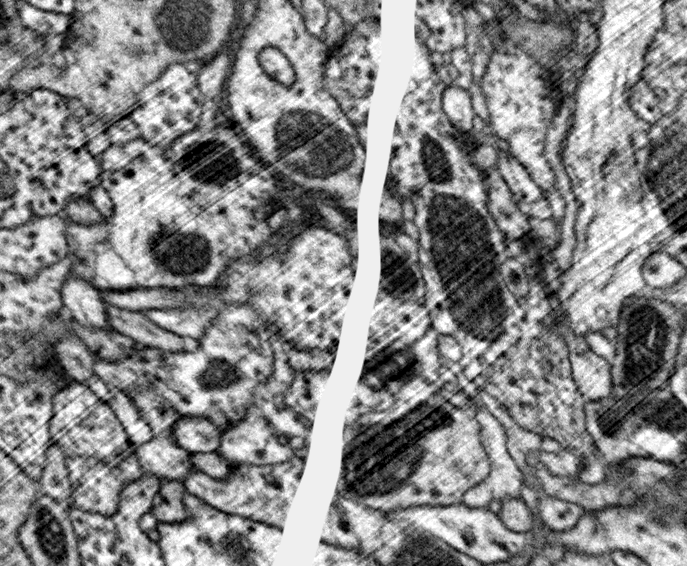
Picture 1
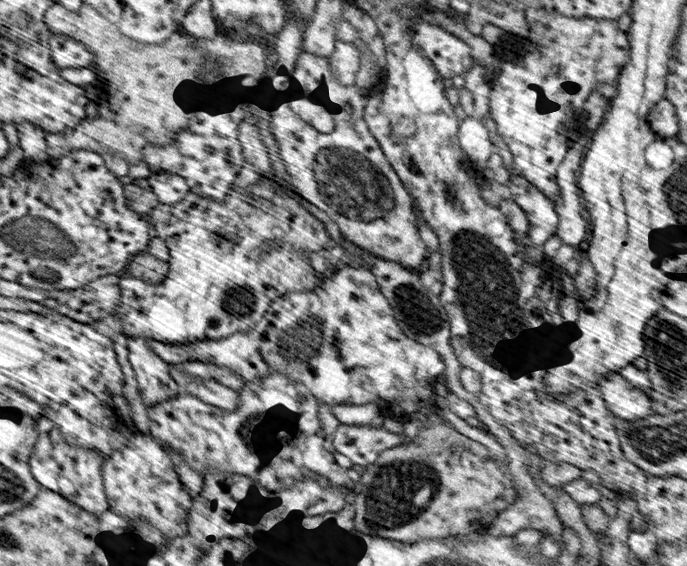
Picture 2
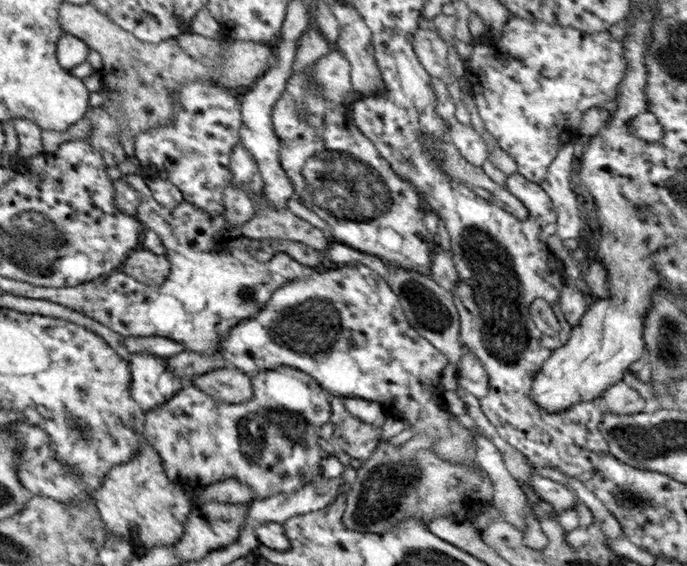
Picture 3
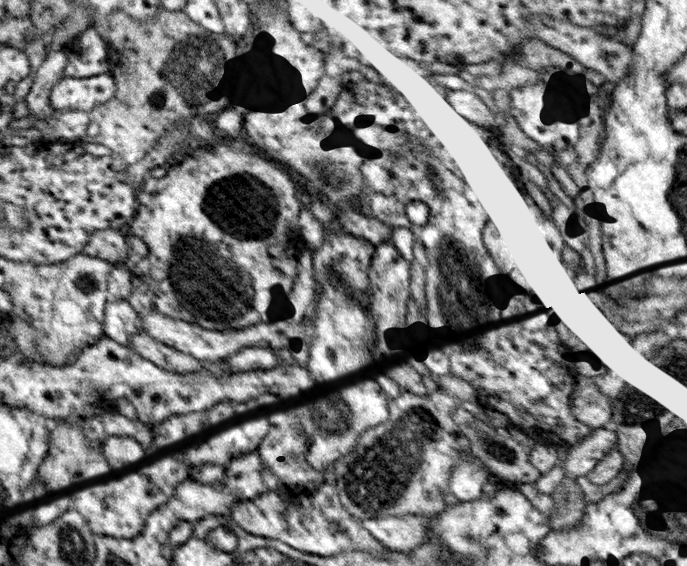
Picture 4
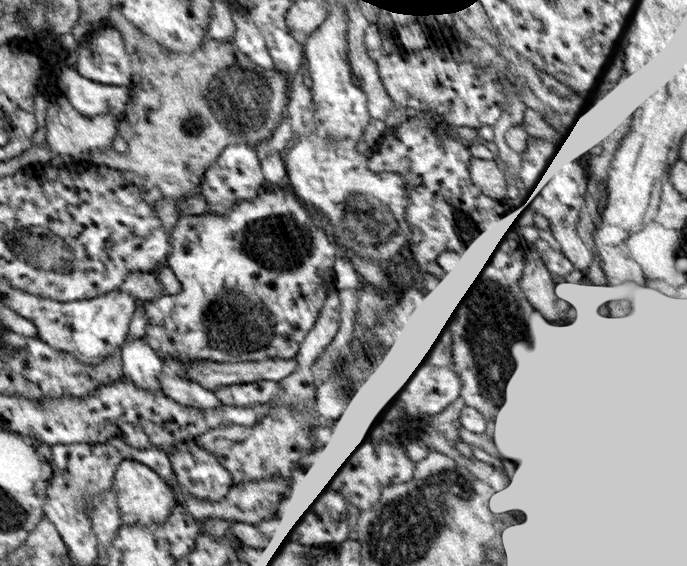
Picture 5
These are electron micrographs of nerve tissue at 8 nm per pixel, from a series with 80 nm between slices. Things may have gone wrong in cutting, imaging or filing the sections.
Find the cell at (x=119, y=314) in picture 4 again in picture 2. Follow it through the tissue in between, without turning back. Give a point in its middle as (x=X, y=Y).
(x=154, y=381)

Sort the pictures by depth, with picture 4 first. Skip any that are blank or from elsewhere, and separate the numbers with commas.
4, 5, 1, 2, 3

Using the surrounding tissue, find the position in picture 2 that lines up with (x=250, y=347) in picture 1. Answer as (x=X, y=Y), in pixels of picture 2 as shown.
(x=289, y=399)

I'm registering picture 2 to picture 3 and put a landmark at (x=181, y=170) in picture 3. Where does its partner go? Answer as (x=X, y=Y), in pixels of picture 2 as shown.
(x=186, y=168)

